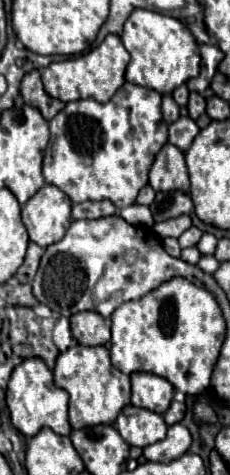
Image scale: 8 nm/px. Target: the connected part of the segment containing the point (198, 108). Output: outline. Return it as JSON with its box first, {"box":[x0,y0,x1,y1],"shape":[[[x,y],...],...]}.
{"box":[187,92,205,120],"shape":[[[191,92],[187,110],[189,110],[189,116],[191,116],[193,120],[197,120],[197,118],[205,112],[205,98],[203,98],[201,94],[197,94],[197,92]]]}

